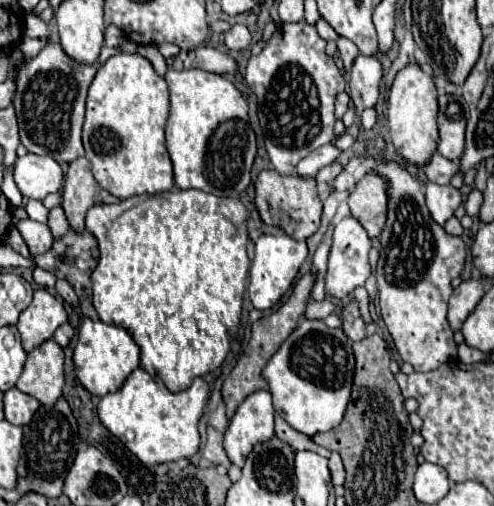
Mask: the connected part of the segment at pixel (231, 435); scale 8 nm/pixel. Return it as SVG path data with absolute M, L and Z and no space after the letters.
M265 389L251 393L237 407L223 433L223 447L237 467L243 467L255 443L273 437L273 415L271 393Z

